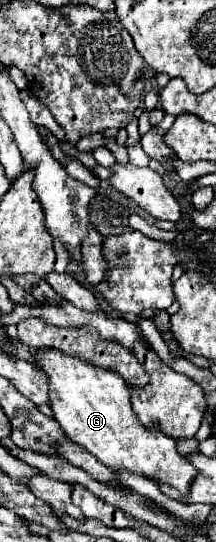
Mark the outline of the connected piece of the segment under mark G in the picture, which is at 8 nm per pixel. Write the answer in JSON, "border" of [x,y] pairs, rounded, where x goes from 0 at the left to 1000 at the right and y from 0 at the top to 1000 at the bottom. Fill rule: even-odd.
{"border":[[[171,646],[153,668],[190,683],[218,683],[218,694],[236,697],[236,753],[329,815],[384,823],[523,875],[616,871],[819,900],[838,915],[875,911],[912,878],[903,860],[819,834],[801,808],[773,808],[727,793],[662,793],[616,764],[597,716],[551,690],[440,679],[366,661],[273,653],[264,646]]]}

